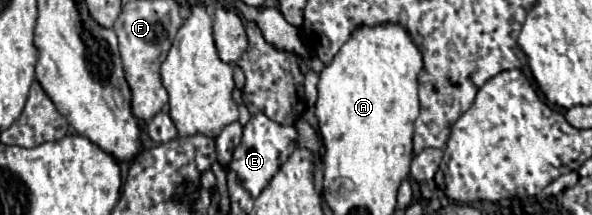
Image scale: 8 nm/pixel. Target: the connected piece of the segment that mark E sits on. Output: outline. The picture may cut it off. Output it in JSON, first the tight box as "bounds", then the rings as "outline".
{"bounds":[230,113,298,199],"outline":[[[256,113],[244,127],[244,135],[240,145],[234,149],[234,157],[230,161],[230,169],[238,175],[242,187],[250,193],[252,199],[260,195],[260,191],[268,185],[268,181],[276,175],[282,163],[290,157],[290,153],[296,149],[298,133],[294,127],[284,127],[272,119],[268,119],[264,113]]]}

